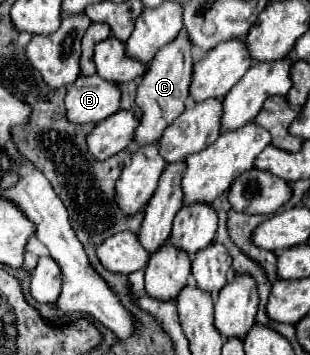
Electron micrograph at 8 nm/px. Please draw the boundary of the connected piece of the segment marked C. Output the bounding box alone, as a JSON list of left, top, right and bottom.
[133,34,193,146]

